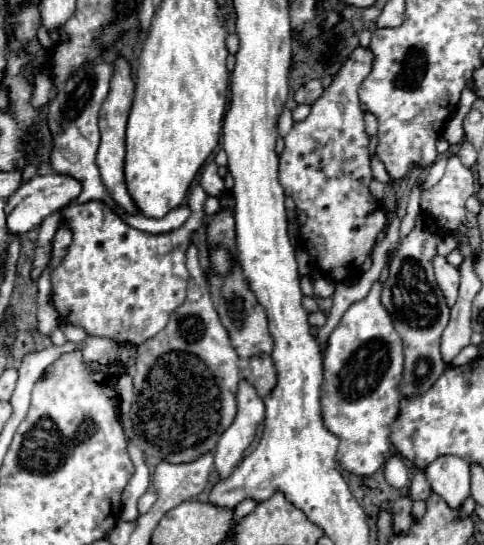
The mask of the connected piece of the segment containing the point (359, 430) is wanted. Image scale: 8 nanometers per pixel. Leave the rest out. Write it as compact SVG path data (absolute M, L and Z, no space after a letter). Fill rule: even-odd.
M377 281L369 295L363 301L353 303L345 315L341 317L339 325L329 337L327 351L323 355L323 385L321 385L321 417L325 427L339 437L337 461L339 465L353 473L353 475L373 475L391 455L389 443L389 429L399 413L401 395L397 391L397 383L403 371L403 355L401 355L401 339L393 329L391 317L379 301L381 283Z

